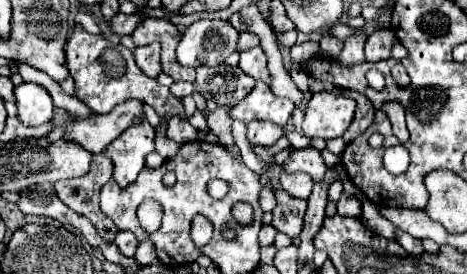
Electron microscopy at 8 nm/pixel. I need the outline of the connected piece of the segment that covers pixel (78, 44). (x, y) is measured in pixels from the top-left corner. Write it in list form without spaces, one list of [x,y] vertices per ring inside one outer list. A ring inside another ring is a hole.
[[[77,28],[65,46],[65,56],[69,74],[75,80],[75,96],[83,104],[87,104],[95,114],[107,114],[117,104],[135,98],[153,106],[163,120],[169,120],[173,116],[185,118],[181,98],[173,96],[169,88],[159,86],[153,78],[147,78],[135,64],[133,52],[127,50],[123,44],[117,44],[113,48],[105,38],[87,34],[83,28]]]

